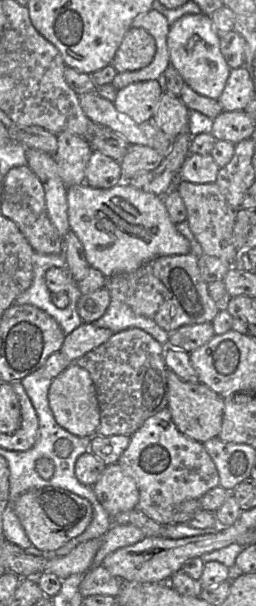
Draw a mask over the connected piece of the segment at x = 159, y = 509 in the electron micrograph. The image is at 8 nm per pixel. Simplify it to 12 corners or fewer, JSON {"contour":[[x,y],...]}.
{"contour":[[168,407],[131,435],[118,463],[138,508],[174,523],[183,501],[219,485],[203,443]]}

